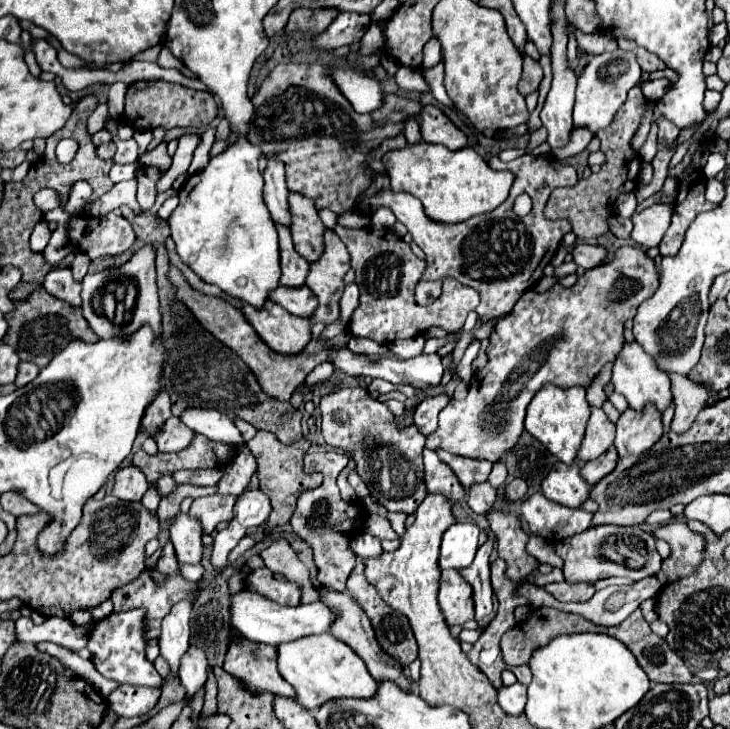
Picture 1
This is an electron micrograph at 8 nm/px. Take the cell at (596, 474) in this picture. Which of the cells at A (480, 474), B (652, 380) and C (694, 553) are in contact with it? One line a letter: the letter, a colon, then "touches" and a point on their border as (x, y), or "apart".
A: apart
B: apart
C: apart

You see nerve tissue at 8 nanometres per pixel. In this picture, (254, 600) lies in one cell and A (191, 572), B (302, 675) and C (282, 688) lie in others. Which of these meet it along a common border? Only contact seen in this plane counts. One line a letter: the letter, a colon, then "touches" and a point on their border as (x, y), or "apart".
A: apart
B: touches (303, 637)
C: touches (256, 642)

